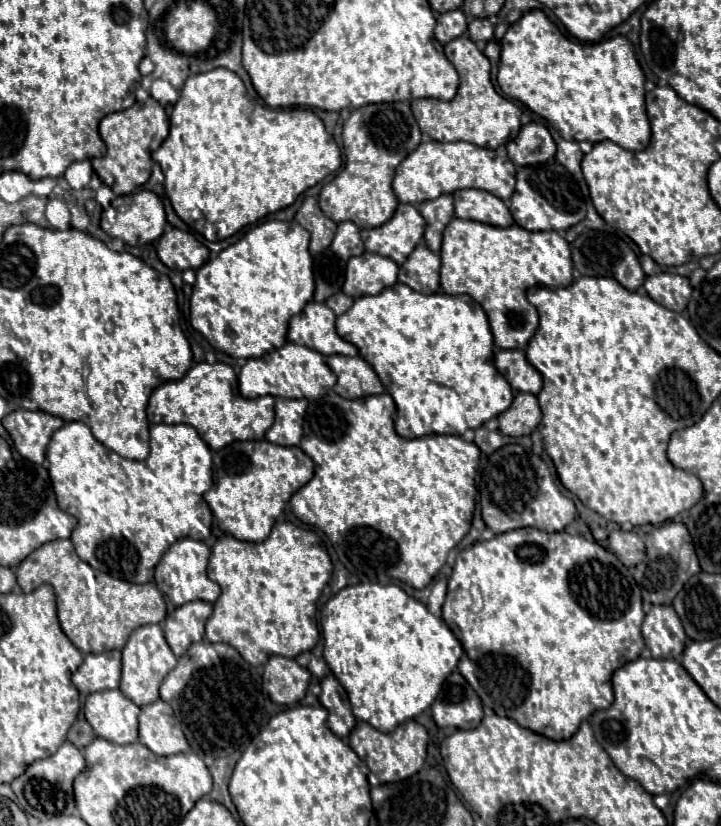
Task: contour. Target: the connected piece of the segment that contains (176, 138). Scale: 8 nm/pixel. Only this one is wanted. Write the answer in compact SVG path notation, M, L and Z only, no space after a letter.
M227 68L189 76L169 121L167 140L153 152L153 160L165 174L165 192L177 216L209 242L225 240L243 226L258 223L265 216L291 206L307 188L341 166L339 146L309 108L285 110L261 106L247 94L241 78Z

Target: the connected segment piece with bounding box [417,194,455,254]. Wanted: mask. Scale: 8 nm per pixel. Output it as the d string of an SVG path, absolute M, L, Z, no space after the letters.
M443 194L437 200L427 200L421 202L419 206L421 216L427 222L425 228L425 242L427 246L439 254L441 250L441 240L443 240L443 230L449 224L451 218L455 218L455 210L453 210L453 196L451 194Z

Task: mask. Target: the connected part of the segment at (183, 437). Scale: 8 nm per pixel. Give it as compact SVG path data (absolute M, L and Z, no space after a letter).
M67 422L59 428L47 448L49 476L59 502L59 508L79 520L73 530L71 542L77 556L91 568L111 574L113 578L133 584L145 584L153 580L155 566L167 548L179 538L207 540L211 534L213 514L207 508L203 494L213 484L213 460L211 448L201 440L197 430L187 424L155 424L151 426L151 454L145 462L123 460L119 454L105 448L83 422Z

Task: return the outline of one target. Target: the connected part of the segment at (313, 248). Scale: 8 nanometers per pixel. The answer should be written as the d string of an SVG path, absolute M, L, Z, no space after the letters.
M305 198L305 202L301 204L299 212L295 214L295 220L311 234L311 244L309 244L309 252L315 256L319 252L323 252L325 248L329 248L337 224L333 220L329 220L315 198Z

